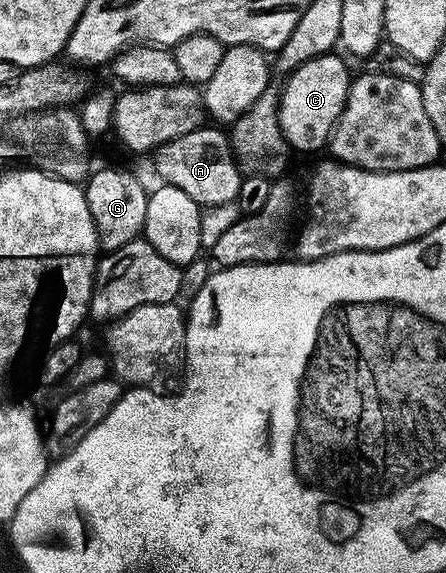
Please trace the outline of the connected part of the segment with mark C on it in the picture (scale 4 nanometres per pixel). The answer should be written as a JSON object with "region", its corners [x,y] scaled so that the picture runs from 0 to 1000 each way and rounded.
{"region":[[[753,92],[715,96],[695,106],[686,106],[675,117],[661,117],[643,133],[646,138],[637,145],[637,154],[623,159],[623,185],[619,202],[623,204],[623,218],[643,255],[659,265],[664,264],[709,264],[733,251],[740,232],[749,225],[749,218],[758,211],[758,204],[776,180],[780,168],[780,148],[785,143],[785,129],[780,131],[780,117],[767,105],[753,98]]]}

